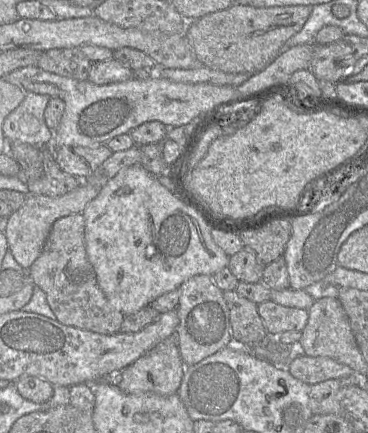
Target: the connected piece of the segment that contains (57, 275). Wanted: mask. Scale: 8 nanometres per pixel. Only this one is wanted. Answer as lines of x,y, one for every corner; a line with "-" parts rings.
82,213
57,219
27,274
45,292
48,305
58,322
99,334
115,334
119,332
125,315
109,303
98,286
95,271
86,254
84,228

